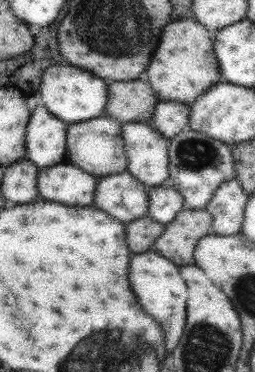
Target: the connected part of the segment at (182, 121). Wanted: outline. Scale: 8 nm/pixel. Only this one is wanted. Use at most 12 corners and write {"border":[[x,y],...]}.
{"border":[[158,102],[148,123],[170,139],[188,125],[189,104]]}

